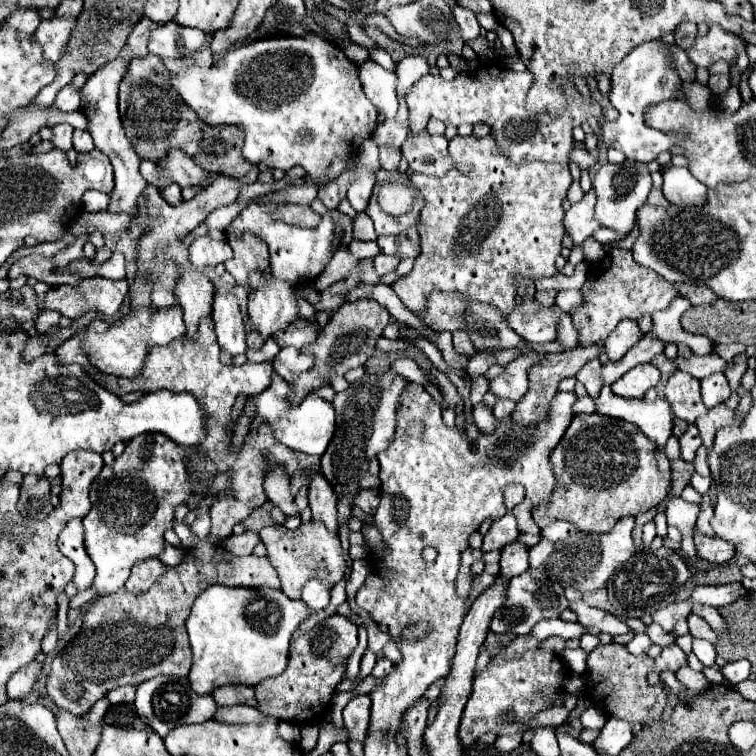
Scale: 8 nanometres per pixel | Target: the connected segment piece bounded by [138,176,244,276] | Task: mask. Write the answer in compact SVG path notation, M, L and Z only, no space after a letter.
M220 176L218 180L214 180L208 188L204 188L200 194L194 196L194 200L188 200L188 202L180 202L178 206L170 206L162 196L160 192L154 188L154 186L146 186L146 190L140 194L138 198L138 216L146 218L148 222L148 228L144 232L144 236L140 238L140 248L138 248L138 258L140 258L140 276L146 276L148 274L148 268L150 268L150 262L154 260L154 254L160 250L160 246L176 240L176 238L184 238L186 234L190 234L198 224L202 224L206 220L206 216L220 208L220 206L228 206L232 204L240 190L242 190L244 182L242 180L236 180L236 178L230 178L230 176Z

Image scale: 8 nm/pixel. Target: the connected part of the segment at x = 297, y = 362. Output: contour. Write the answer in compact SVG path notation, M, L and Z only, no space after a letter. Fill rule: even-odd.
M286 346L280 350L280 354L272 362L274 362L274 372L280 374L286 382L290 382L298 374L302 374L314 366L314 356L304 354L292 346Z

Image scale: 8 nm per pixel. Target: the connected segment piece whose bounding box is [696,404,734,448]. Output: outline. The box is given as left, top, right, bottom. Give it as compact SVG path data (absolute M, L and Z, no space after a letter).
M720 404L716 408L710 408L704 416L700 416L696 420L696 426L700 430L700 438L704 442L704 446L712 446L712 440L714 440L714 434L724 428L728 424L728 420L734 416L734 410L730 410L726 404Z

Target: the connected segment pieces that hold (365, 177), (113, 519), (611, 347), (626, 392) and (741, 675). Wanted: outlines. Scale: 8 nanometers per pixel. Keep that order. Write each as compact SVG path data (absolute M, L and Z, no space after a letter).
M372 138L364 140L358 152L358 162L354 166L354 180L348 188L348 200L354 210L364 212L368 198L372 194L372 188L376 184L376 172L380 170L380 160L378 160L378 146Z
M144 434L144 436L132 438L126 444L126 450L122 452L122 456L118 456L114 464L104 466L98 478L92 482L92 488L90 488L92 510L82 520L82 524L86 530L84 546L90 560L96 566L96 578L92 584L96 594L112 594L120 590L120 586L126 584L134 562L160 556L164 548L162 536L164 536L164 530L172 526L174 508L178 504L186 504L192 494L204 494L208 490L208 482L194 478L186 466L188 466L186 450L182 446L178 446L176 442L160 434Z
M622 320L616 330L604 340L604 352L610 358L610 362L618 362L638 340L642 338L642 332L636 322Z
M638 364L630 368L620 380L612 384L612 392L624 398L642 398L648 388L660 382L660 372L652 364Z
M736 660L736 662L730 662L722 668L722 674L726 680L730 680L732 684L738 684L738 682L744 682L750 678L750 662L748 660Z

